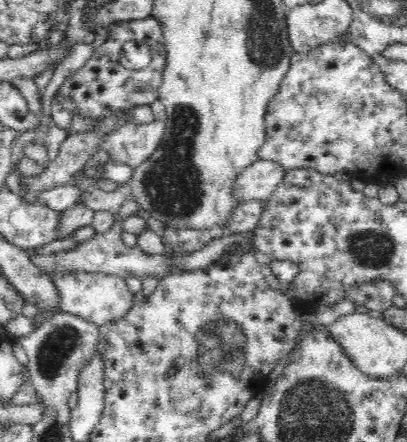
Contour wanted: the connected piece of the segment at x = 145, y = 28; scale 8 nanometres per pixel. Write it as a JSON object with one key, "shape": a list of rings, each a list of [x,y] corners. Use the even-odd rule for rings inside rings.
{"shape":[[[150,17],[142,20],[117,21],[109,23],[107,27],[110,29],[110,37],[93,50],[91,57],[80,68],[78,73],[70,75],[64,80],[60,87],[63,94],[73,96],[79,105],[80,114],[83,117],[99,117],[103,114],[111,114],[111,110],[119,110],[127,106],[150,105],[154,100],[158,99],[160,86],[163,84],[164,68],[166,67],[167,49],[165,46],[164,36],[160,23]],[[129,41],[144,41],[149,45],[151,52],[151,62],[147,68],[143,70],[129,70],[120,63],[120,52],[124,48],[124,44]]]}

